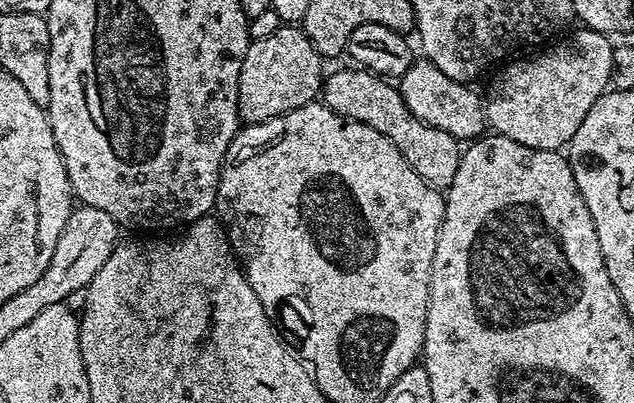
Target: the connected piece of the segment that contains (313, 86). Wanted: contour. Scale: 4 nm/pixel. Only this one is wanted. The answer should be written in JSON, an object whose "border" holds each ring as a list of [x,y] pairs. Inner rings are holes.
{"border":[[[283,26],[268,38],[251,40],[240,66],[238,118],[243,125],[259,124],[288,114],[319,99],[324,83],[324,58],[298,26]]]}

